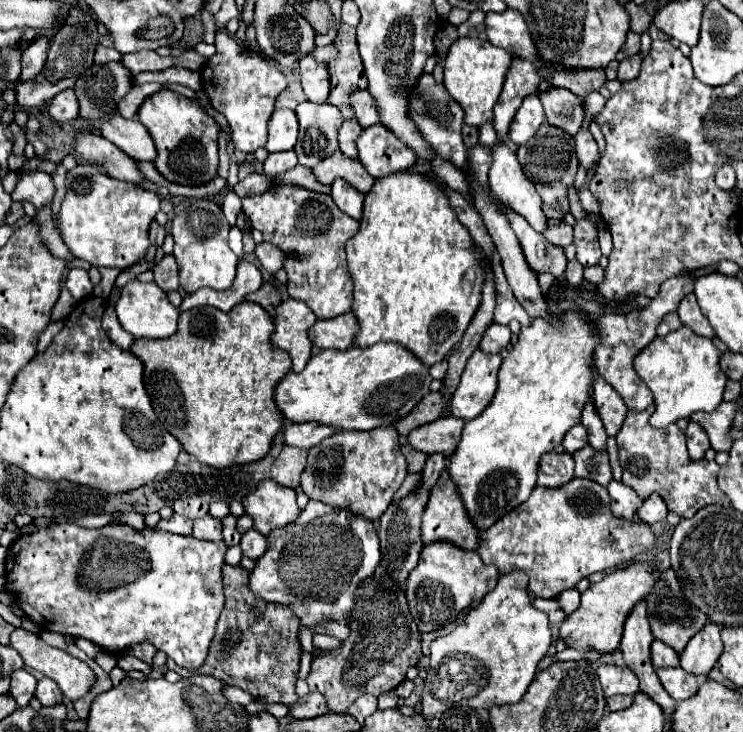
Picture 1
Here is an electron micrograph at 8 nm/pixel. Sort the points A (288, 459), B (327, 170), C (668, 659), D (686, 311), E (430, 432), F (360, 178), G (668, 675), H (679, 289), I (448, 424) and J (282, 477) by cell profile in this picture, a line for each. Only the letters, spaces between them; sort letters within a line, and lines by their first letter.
A J
B F
C
D
E I
G
H

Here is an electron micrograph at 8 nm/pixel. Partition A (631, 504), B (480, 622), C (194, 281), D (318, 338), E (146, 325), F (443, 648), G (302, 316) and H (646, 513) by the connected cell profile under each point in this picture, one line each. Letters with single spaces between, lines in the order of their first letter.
A
B F
C
D
E
G
H

